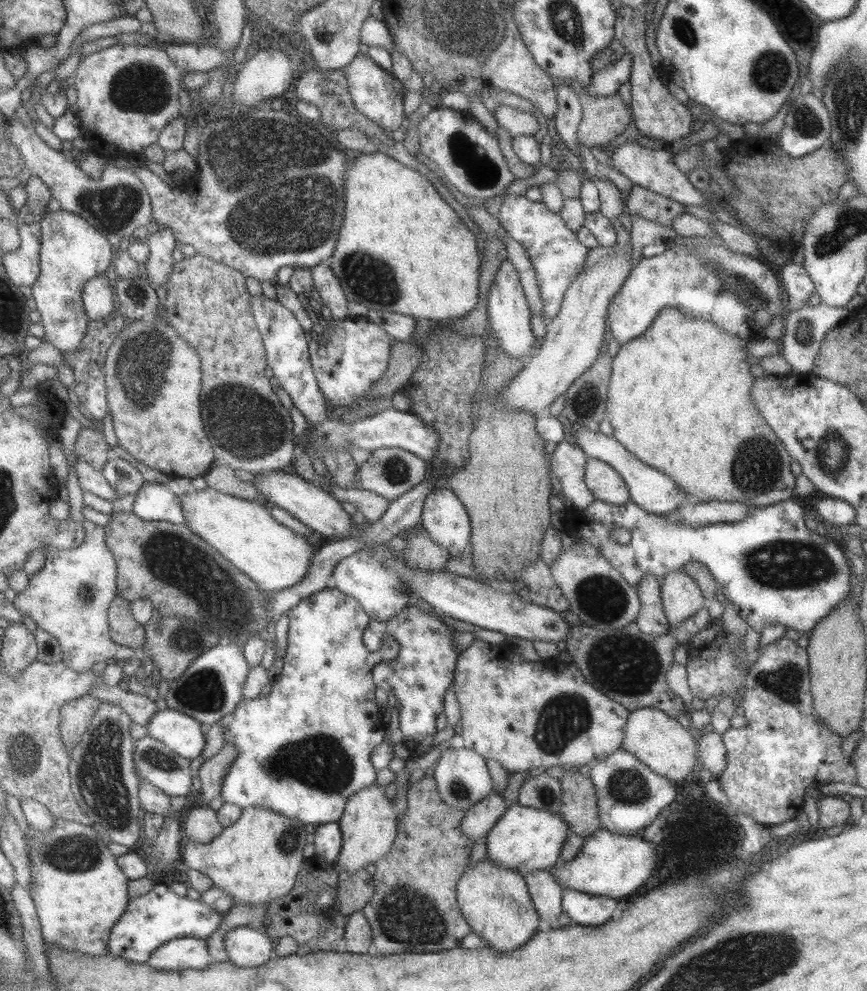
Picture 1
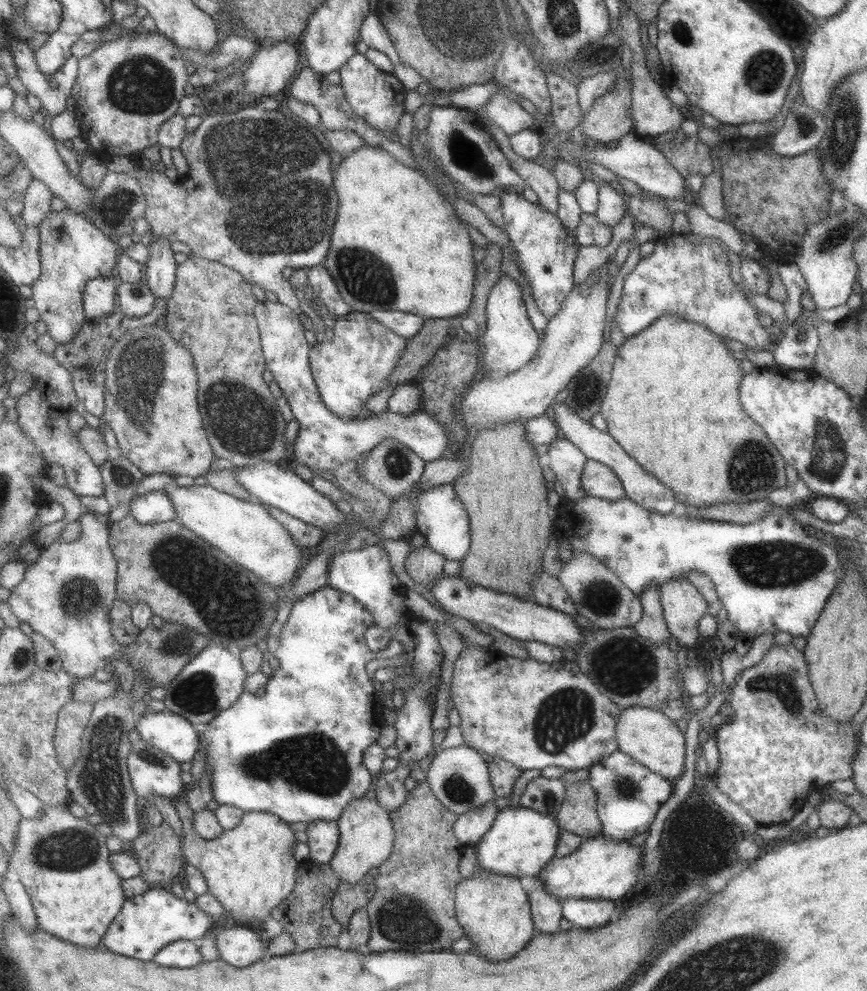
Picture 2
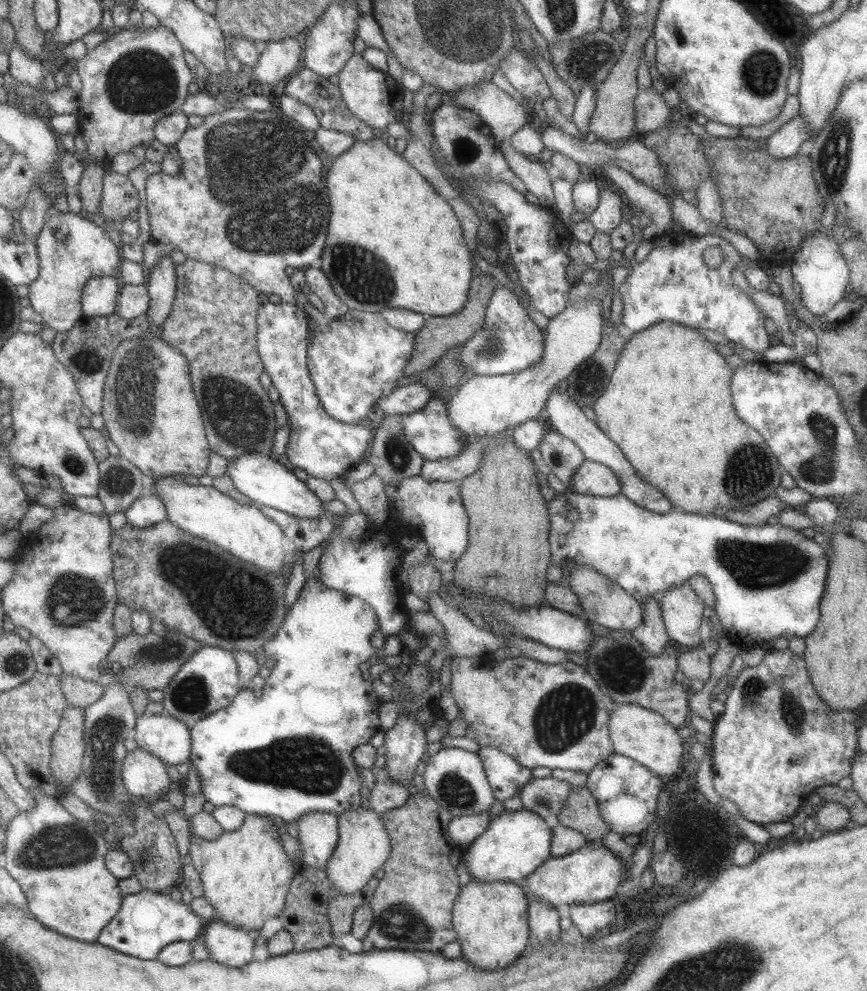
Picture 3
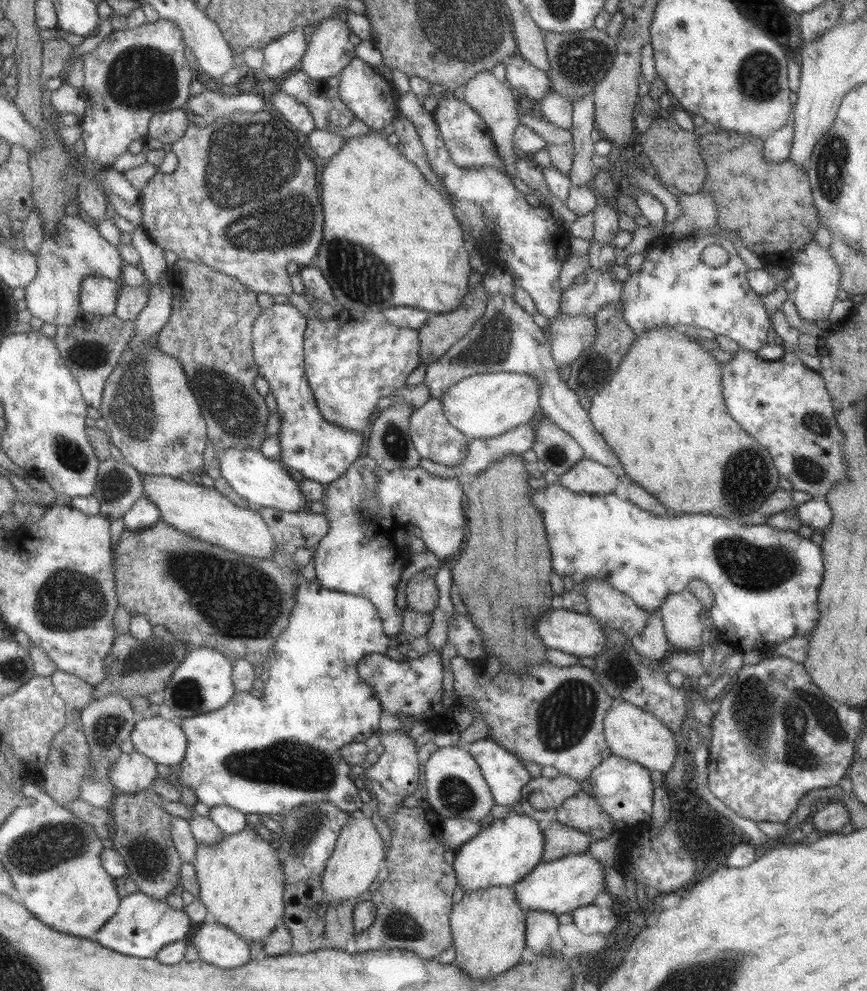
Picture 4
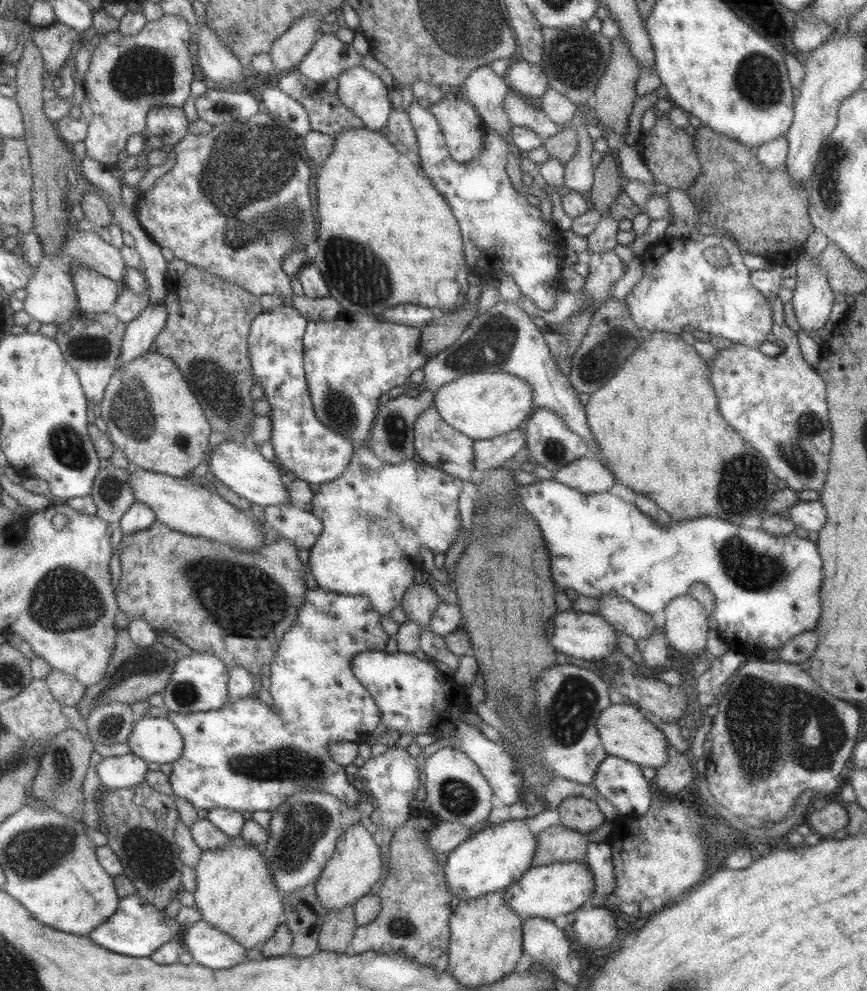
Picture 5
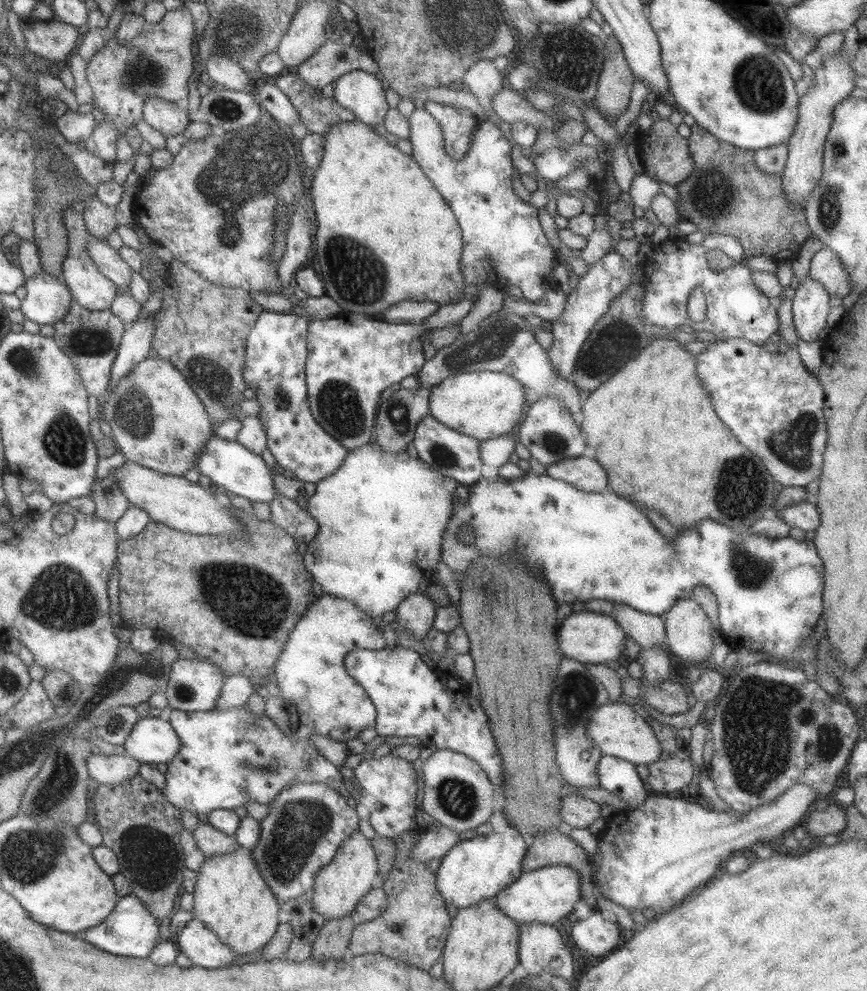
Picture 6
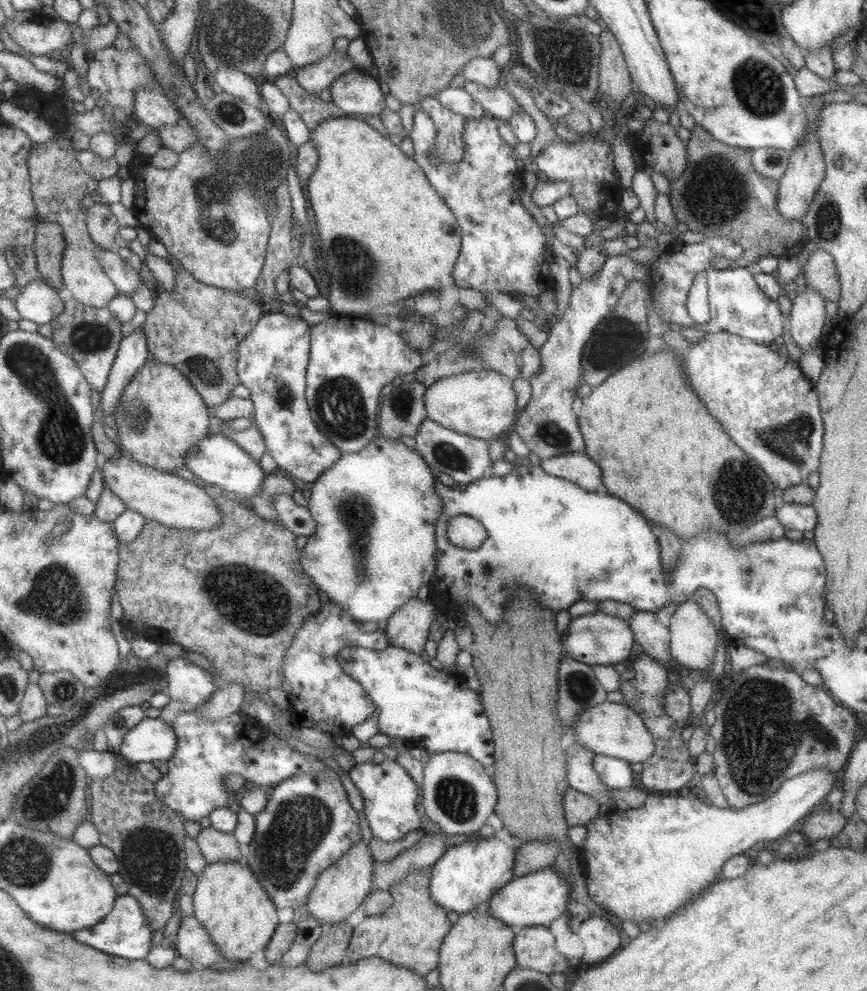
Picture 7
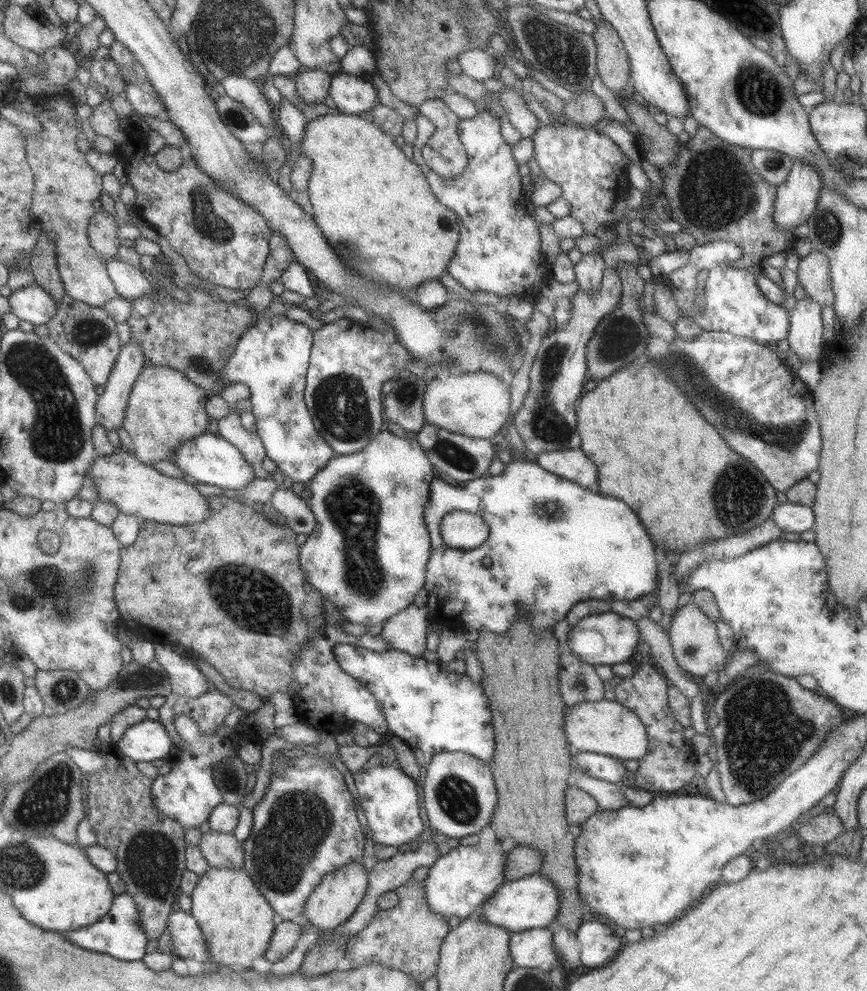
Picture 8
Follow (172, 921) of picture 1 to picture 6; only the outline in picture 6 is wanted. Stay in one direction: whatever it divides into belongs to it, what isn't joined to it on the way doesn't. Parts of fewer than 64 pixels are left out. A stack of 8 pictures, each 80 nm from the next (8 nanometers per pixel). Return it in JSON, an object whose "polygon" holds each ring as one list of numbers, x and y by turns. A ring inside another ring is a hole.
{"polygon":[[129,894,118,897,113,910,99,924,79,932,77,936,81,936,85,942,109,954,141,959,147,957,157,943,162,942,158,937,157,928,159,920,147,912,136,896]]}

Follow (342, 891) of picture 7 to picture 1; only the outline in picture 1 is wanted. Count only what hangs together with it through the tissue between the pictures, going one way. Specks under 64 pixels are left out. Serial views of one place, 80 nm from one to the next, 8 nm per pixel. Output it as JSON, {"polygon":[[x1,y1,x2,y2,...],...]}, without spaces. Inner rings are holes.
{"polygon":[[374,783,371,787,354,793,345,804,342,815,336,822,339,825,342,841,335,864,337,869,353,875,366,865,374,864,385,856,396,837,398,816,394,804,384,795,384,788]]}

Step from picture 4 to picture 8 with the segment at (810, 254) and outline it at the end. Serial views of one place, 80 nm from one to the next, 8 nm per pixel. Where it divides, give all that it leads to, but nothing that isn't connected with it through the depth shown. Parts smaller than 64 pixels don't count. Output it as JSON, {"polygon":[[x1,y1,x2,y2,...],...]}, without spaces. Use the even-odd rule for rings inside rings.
{"polygon":[[809,297,796,302,788,313,789,325,786,340,788,348,799,358,802,364,821,358,821,306]]}

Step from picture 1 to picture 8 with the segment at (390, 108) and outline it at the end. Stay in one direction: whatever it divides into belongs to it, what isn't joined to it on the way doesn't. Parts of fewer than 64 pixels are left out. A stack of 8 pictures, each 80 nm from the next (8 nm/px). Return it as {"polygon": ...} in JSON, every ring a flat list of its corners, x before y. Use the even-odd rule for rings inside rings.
{"polygon":[[337,72,333,74,328,95,341,113,358,115,379,103,369,77,351,76]]}

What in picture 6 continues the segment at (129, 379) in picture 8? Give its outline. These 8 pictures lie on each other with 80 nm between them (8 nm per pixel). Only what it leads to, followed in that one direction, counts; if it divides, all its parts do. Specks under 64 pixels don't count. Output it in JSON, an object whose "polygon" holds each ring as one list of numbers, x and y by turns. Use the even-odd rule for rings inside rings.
{"polygon":[[151,314,145,319,135,320,133,324,125,325,115,358,110,368,110,379,108,380,109,384,106,390,107,394,113,393,113,387,117,385,120,378,127,376,130,370,133,370,139,362,147,358,150,349,150,338,153,337,153,330,155,330,155,327,153,327,153,317,151,317]]}

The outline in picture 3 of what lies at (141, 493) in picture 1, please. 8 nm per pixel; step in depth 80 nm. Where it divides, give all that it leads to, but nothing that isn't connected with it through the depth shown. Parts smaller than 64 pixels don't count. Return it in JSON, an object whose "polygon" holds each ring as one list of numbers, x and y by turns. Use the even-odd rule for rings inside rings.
{"polygon":[[150,491,133,500,124,515,126,516,126,522,137,528,147,528,152,524,166,520,163,503,157,495]]}

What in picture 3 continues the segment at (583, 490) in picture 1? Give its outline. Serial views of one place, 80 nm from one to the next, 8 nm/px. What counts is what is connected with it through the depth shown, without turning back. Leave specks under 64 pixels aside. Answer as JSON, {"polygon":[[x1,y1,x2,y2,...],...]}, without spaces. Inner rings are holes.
{"polygon":[[553,428,544,432,536,448,541,455,540,460,568,488,568,480,584,459,580,448]]}

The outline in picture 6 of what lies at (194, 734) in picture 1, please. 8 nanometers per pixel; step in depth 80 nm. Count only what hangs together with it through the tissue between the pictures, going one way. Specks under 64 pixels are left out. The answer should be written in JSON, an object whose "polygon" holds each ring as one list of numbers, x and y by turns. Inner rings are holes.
{"polygon":[[159,717,138,719,126,737,124,755,139,763,169,763,179,752,179,737,168,724]]}

